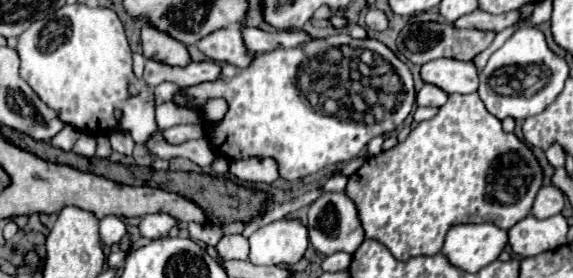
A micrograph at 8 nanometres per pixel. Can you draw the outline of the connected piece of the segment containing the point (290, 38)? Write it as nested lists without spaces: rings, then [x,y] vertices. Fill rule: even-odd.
[[[240,27],[244,45],[254,51],[254,53],[262,53],[262,51],[272,51],[278,47],[296,47],[302,45],[304,41],[310,41],[310,37],[302,31],[264,31],[258,27]]]

